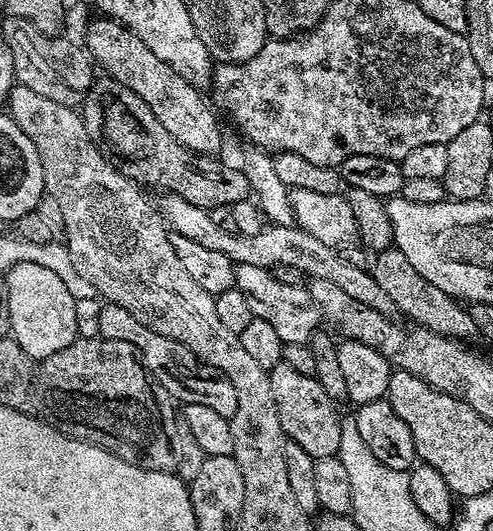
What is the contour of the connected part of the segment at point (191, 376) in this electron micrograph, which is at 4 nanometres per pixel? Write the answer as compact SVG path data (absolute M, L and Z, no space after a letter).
M103 303L100 310L100 330L98 336L103 340L128 342L138 352L142 366L150 373L155 384L164 386L167 397L171 401L179 400L179 405L199 404L216 410L216 414L227 418L236 414L236 386L218 368L206 364L192 350L188 350L180 342L169 340L166 336L156 334L144 322L132 318L124 306Z

